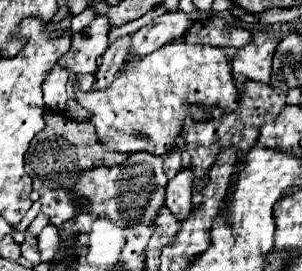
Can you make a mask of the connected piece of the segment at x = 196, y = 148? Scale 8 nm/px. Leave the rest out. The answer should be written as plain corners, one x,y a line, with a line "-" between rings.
246,80
244,84
238,86
240,94
236,100
236,108
232,112
222,112
222,108
212,106
210,108
210,116
208,120
196,122
194,118
186,116
184,120
184,128
182,128
182,142
184,142
184,150
188,150
188,154
192,156
192,204
198,206
202,202
202,194
200,190
204,188
204,182
208,182
208,166
212,166
212,158
216,156
216,150
220,150
220,146
240,146
240,154
244,154
244,150
248,150
248,146
252,146
252,142
256,142
258,138
258,130
260,130
260,122
268,122
268,118
274,118
276,110
280,110
280,106
284,106
286,102
286,82
280,80
276,86
272,84
264,84
264,82
250,82

